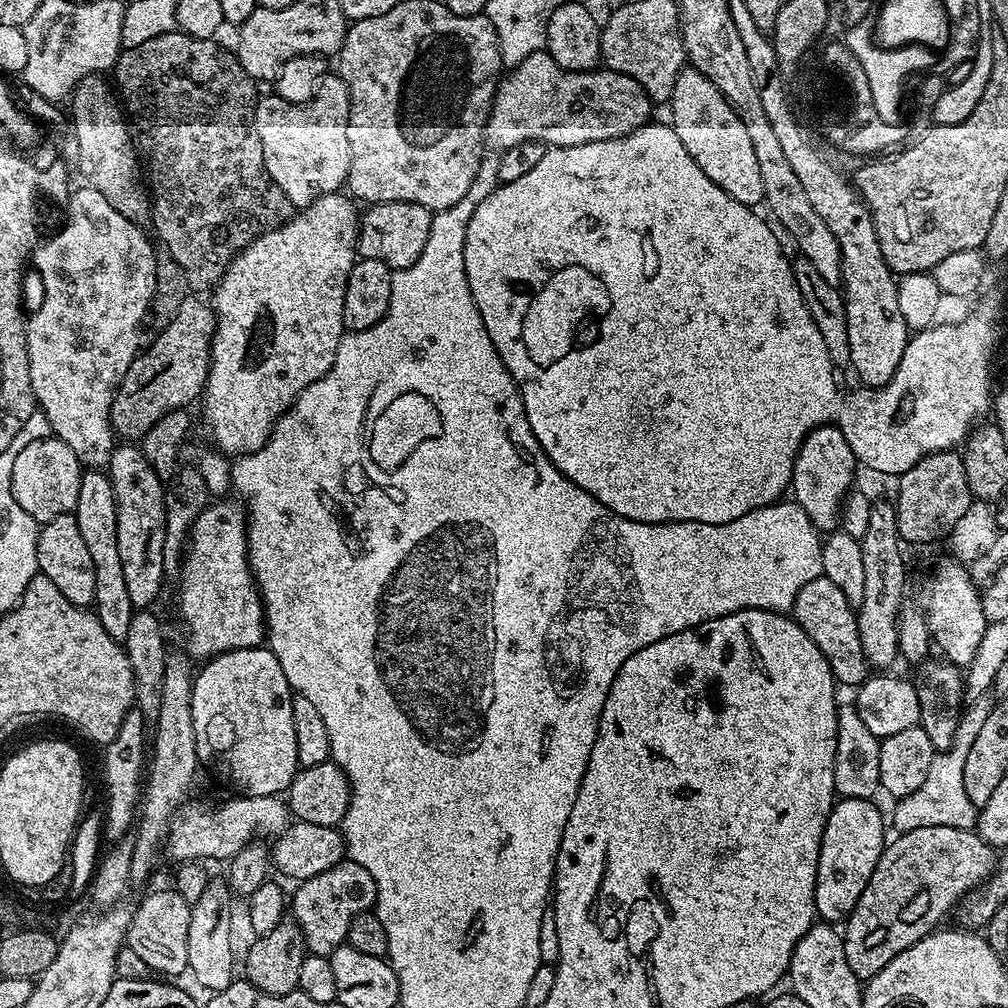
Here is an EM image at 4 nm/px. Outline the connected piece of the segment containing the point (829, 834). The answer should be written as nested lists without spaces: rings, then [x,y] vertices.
[[[840,798],[833,803],[830,814],[826,818],[826,830],[822,830],[822,846],[818,854],[818,874],[816,875],[816,915],[821,921],[847,921],[858,898],[862,898],[862,890],[866,890],[866,882],[870,882],[870,874],[874,874],[874,866],[878,866],[878,858],[883,854],[886,843],[886,837],[884,837],[886,816],[885,813],[883,816],[874,805],[872,800]]]

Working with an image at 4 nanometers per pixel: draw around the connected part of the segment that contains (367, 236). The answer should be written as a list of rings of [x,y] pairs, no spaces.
[[[386,202],[373,204],[367,209],[368,213],[360,216],[360,237],[356,239],[356,251],[365,260],[386,262],[390,269],[408,268],[426,250],[426,240],[430,238],[430,226],[434,213],[426,206],[418,206],[414,202]]]

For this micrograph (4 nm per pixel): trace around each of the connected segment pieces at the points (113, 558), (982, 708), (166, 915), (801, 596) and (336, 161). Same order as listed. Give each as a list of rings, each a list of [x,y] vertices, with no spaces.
[[[88,470],[81,475],[74,515],[86,542],[86,550],[90,550],[90,562],[94,562],[94,611],[102,622],[102,630],[106,630],[110,638],[123,642],[130,631],[134,609],[122,574],[122,557],[118,555],[118,514],[112,480],[107,471]]]
[[[984,695],[977,701],[969,703],[963,709],[958,730],[954,734],[954,742],[946,752],[936,752],[930,762],[930,774],[926,774],[926,782],[914,790],[914,794],[901,796],[895,801],[896,809],[890,812],[890,824],[896,827],[897,833],[918,830],[922,826],[954,826],[971,829],[976,823],[978,809],[972,805],[966,794],[966,785],[962,783],[962,769],[966,766],[966,754],[970,754],[970,746],[974,746],[974,738],[978,738],[982,725],[990,714],[994,700],[991,695]]]
[[[167,886],[161,892],[150,893],[141,902],[140,909],[131,913],[126,946],[146,962],[149,970],[161,977],[176,978],[172,976],[178,975],[179,972],[187,973],[189,967],[186,938],[190,934],[191,913],[192,904],[171,887]]]
[[[821,575],[814,578],[814,582],[806,582],[806,586],[802,586],[794,598],[790,615],[798,626],[802,626],[802,630],[806,630],[806,634],[810,634],[810,642],[822,650],[826,662],[830,662],[832,677],[837,685],[859,686],[868,679],[870,667],[862,650],[862,638],[858,638],[856,609],[846,602],[846,594],[842,594],[842,590],[838,590],[830,578]]]
[[[338,74],[325,75],[317,88],[315,96],[308,101],[307,104],[291,104],[286,102],[278,95],[260,96],[256,101],[256,129],[258,130],[258,142],[262,142],[262,158],[264,165],[268,171],[268,176],[272,179],[273,184],[282,186],[282,194],[286,194],[286,198],[290,198],[293,209],[299,210],[305,208],[307,204],[312,203],[318,196],[325,196],[331,192],[339,192],[347,185],[348,171],[350,170],[350,142],[346,138],[346,126],[350,118],[350,90],[346,86],[346,82]]]

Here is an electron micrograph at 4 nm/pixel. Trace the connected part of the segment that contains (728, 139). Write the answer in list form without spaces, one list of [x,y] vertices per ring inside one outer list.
[[[685,67],[674,82],[670,107],[671,126],[678,134],[682,146],[686,146],[686,154],[694,158],[702,174],[706,174],[714,186],[722,186],[722,190],[726,190],[734,202],[759,205],[762,200],[760,175],[750,137],[742,118],[728,105],[727,98],[718,90],[718,86],[714,86],[714,82],[710,82],[695,68]]]

